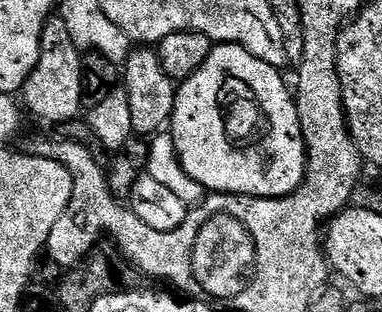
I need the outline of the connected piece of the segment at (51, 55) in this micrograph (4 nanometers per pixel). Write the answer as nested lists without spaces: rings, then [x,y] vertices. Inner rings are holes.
[[[53,17],[44,24],[44,32],[40,38],[40,56],[38,65],[30,73],[22,88],[22,103],[40,119],[48,123],[68,123],[79,111],[82,111],[82,69],[80,61],[82,52],[70,37],[70,29],[66,29],[66,21]]]

